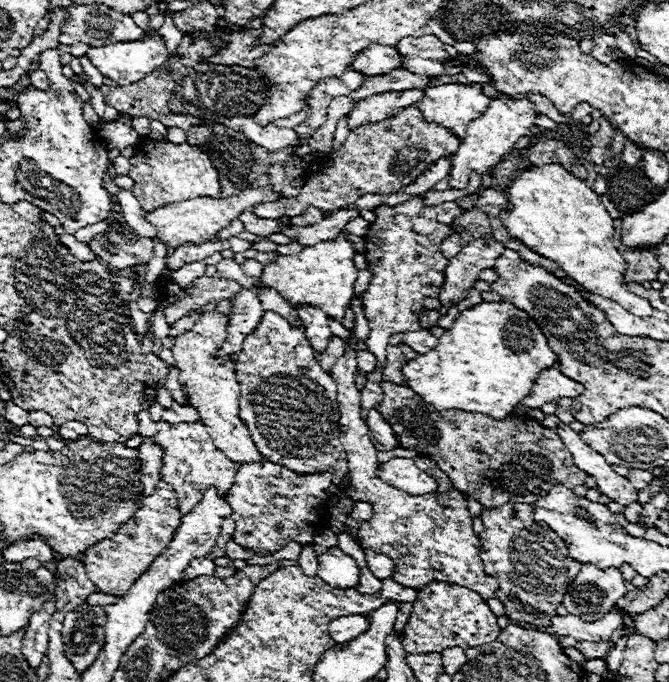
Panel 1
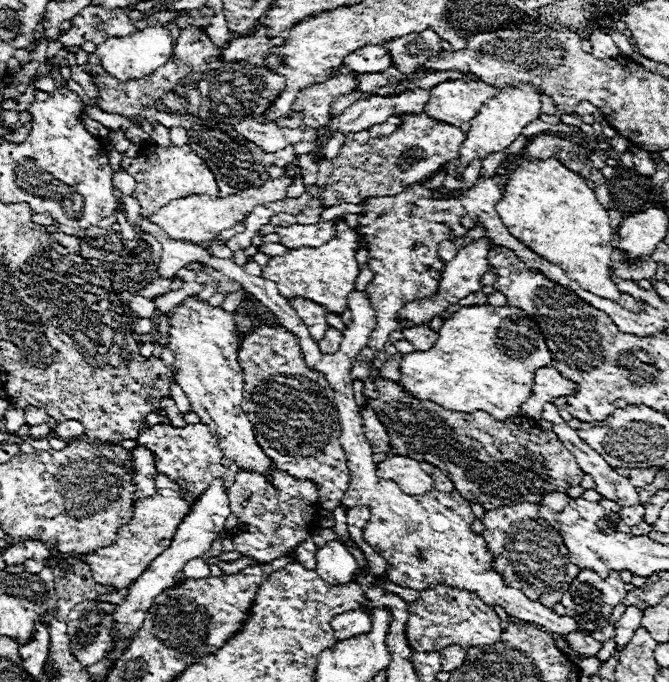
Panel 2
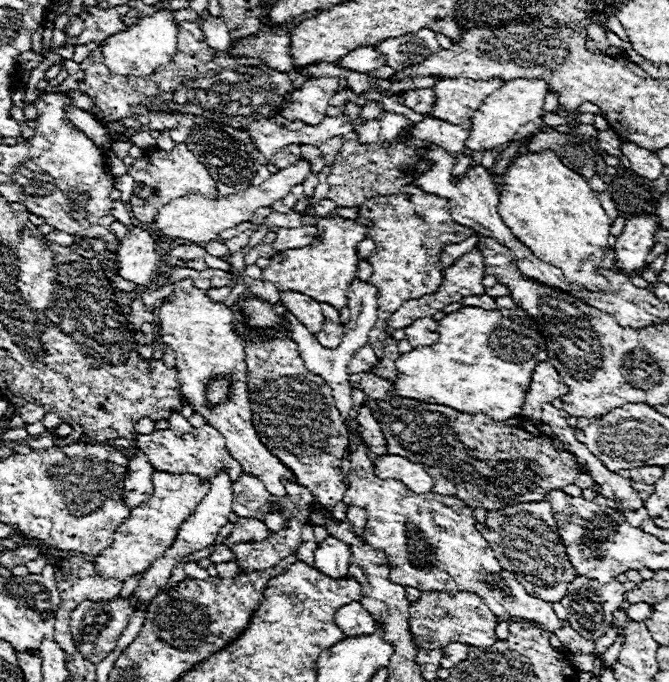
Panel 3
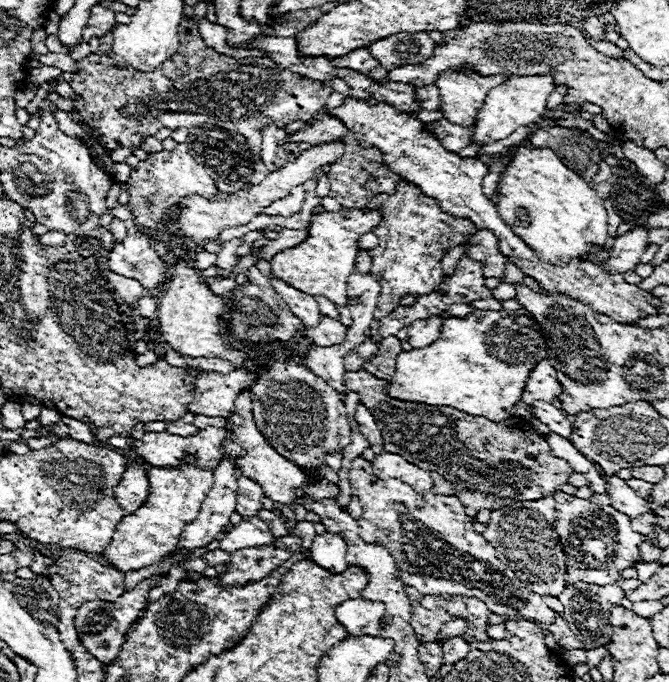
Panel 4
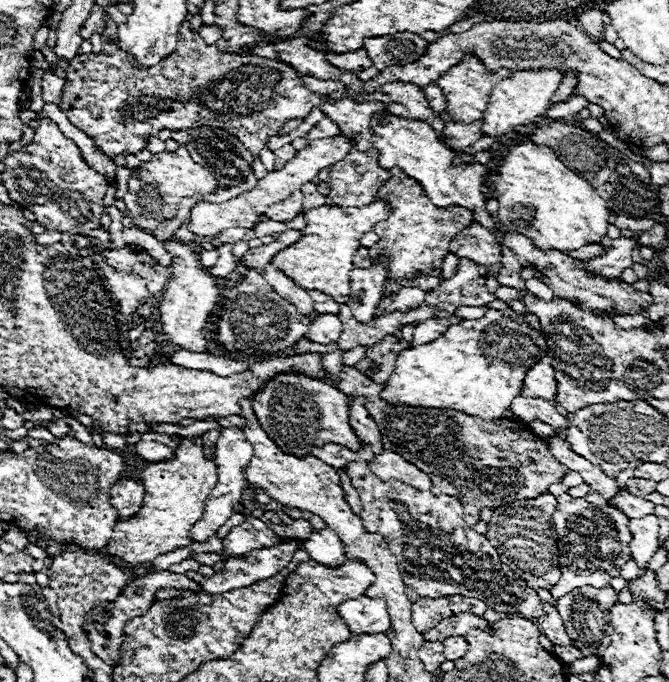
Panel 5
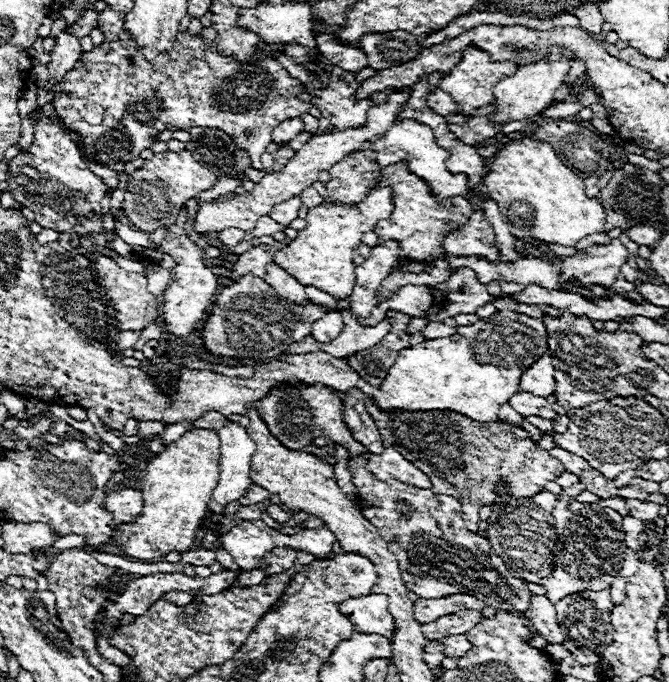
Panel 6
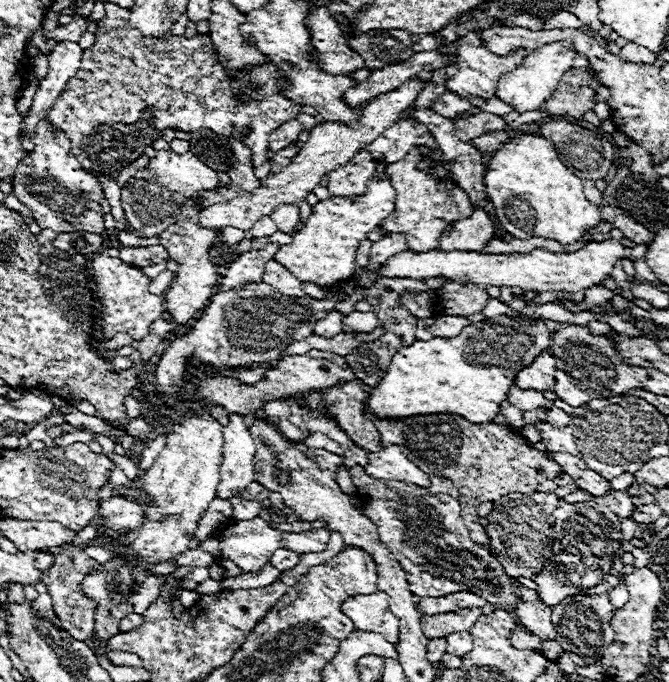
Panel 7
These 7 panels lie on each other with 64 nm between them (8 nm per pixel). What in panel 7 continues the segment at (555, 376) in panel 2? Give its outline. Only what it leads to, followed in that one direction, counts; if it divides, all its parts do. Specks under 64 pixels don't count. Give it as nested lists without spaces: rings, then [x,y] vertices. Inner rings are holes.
[[[542,352],[530,366],[526,366],[524,370],[518,372],[516,386],[530,388],[530,390],[536,390],[536,392],[550,390],[554,386],[554,382],[556,382],[554,362],[556,362],[554,356],[550,356],[548,352]]]

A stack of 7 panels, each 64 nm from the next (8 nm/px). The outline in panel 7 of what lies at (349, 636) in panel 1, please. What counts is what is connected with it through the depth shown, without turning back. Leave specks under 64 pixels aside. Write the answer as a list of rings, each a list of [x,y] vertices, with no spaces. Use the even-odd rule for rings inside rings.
[[[360,594],[350,596],[342,604],[342,612],[350,616],[356,630],[382,634],[392,644],[398,642],[398,618],[388,610],[388,594]]]

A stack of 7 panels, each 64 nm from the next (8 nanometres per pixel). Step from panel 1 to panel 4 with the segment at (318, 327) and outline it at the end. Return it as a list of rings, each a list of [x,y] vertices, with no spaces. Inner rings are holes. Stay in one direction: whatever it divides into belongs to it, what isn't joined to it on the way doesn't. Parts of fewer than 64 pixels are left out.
[[[270,278],[270,284],[282,296],[282,300],[286,300],[290,312],[294,312],[294,316],[298,316],[302,320],[302,324],[306,324],[306,328],[318,326],[322,314],[318,310],[318,302],[312,296],[308,296],[296,288],[290,288],[288,284],[284,284],[276,278]]]

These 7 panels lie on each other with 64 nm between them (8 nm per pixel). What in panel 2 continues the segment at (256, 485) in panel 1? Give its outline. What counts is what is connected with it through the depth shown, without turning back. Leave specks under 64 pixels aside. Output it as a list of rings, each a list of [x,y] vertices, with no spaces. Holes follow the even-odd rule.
[[[270,468],[270,476],[272,476],[272,480],[268,480],[260,472],[240,470],[234,484],[228,488],[228,500],[230,500],[232,514],[238,518],[240,524],[246,526],[246,532],[238,532],[238,536],[232,538],[234,548],[242,556],[258,560],[258,564],[270,564],[272,560],[284,556],[290,548],[296,548],[300,542],[304,542],[316,528],[316,522],[312,522],[312,520],[316,516],[318,484],[314,484],[310,480],[296,480],[294,476],[290,476],[288,472],[284,472],[280,468]]]

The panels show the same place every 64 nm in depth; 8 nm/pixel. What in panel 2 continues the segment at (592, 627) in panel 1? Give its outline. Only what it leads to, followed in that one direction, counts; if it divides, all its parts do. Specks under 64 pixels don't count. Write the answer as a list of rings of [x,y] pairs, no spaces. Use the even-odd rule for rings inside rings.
[[[210,256],[210,258],[206,258],[206,266],[212,266],[214,270],[222,272],[224,276],[230,276],[230,280],[240,282],[240,286],[248,294],[252,294],[262,304],[262,308],[270,310],[290,332],[300,336],[306,364],[310,368],[320,370],[326,376],[326,380],[330,382],[330,386],[334,388],[334,404],[338,408],[340,426],[342,426],[340,444],[346,452],[348,470],[350,470],[350,482],[348,482],[348,490],[342,498],[342,504],[370,508],[372,516],[370,516],[368,524],[364,526],[364,540],[378,554],[382,554],[388,560],[388,564],[390,564],[388,578],[394,584],[398,584],[402,588],[412,588],[418,592],[426,590],[434,584],[446,584],[450,588],[466,588],[468,592],[476,592],[486,604],[490,604],[490,606],[498,604],[510,616],[516,616],[520,620],[526,620],[532,624],[544,624],[544,628],[554,634],[580,632],[580,634],[590,636],[600,642],[606,642],[608,638],[614,636],[616,626],[610,620],[604,624],[602,630],[594,630],[594,632],[582,630],[574,618],[558,616],[554,610],[528,600],[522,590],[506,586],[502,582],[500,574],[492,570],[492,554],[488,552],[484,538],[480,534],[472,532],[474,514],[470,510],[470,502],[464,496],[460,496],[460,492],[442,494],[442,492],[432,490],[424,496],[408,496],[392,480],[382,480],[376,476],[376,462],[372,458],[374,452],[372,452],[370,442],[364,436],[362,414],[360,414],[360,408],[354,398],[352,376],[350,376],[352,364],[354,364],[358,352],[368,344],[368,336],[374,330],[374,320],[376,320],[374,308],[370,306],[366,292],[356,292],[356,290],[350,292],[348,308],[352,312],[352,322],[344,330],[342,346],[336,354],[322,356],[318,350],[318,344],[314,344],[314,340],[310,338],[306,324],[300,320],[300,316],[296,316],[294,308],[290,308],[288,300],[278,292],[274,282],[264,280],[260,276],[250,276],[238,264],[234,264],[234,260],[226,260],[226,258],[212,258]]]

